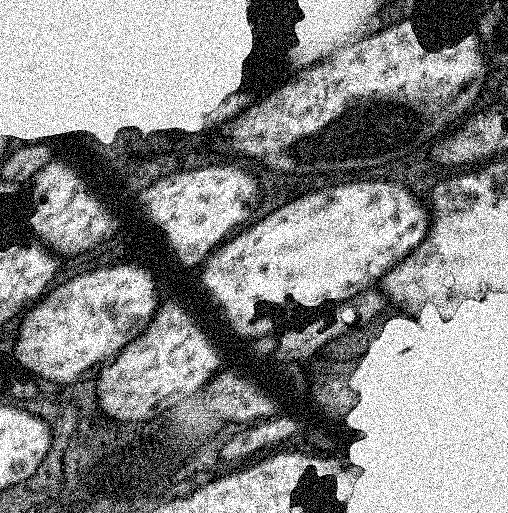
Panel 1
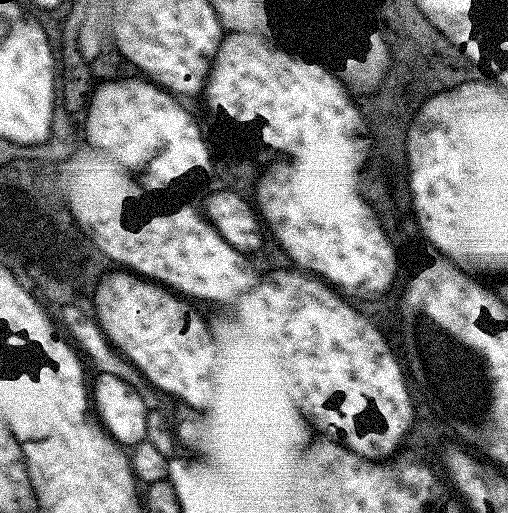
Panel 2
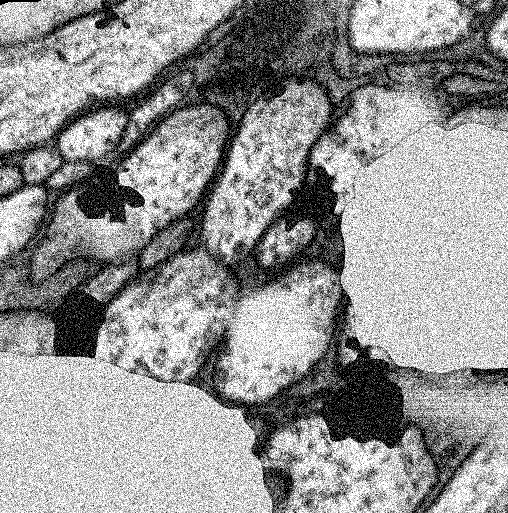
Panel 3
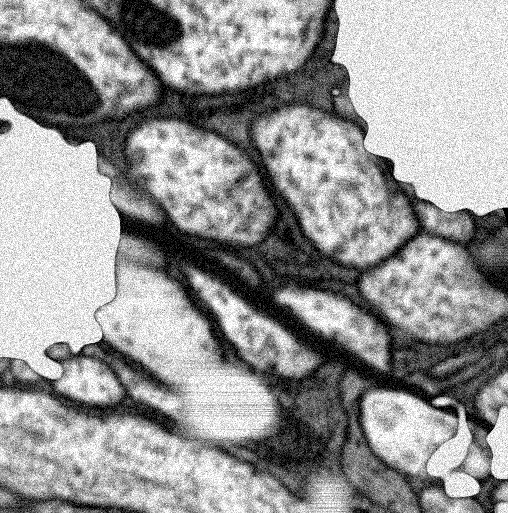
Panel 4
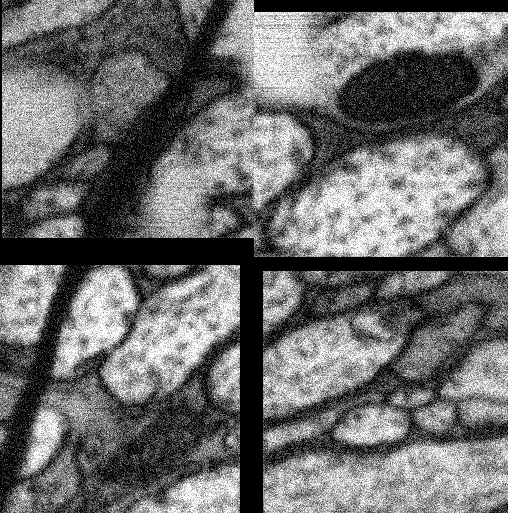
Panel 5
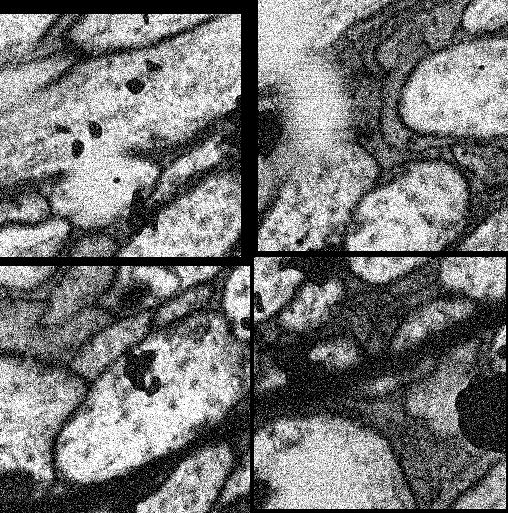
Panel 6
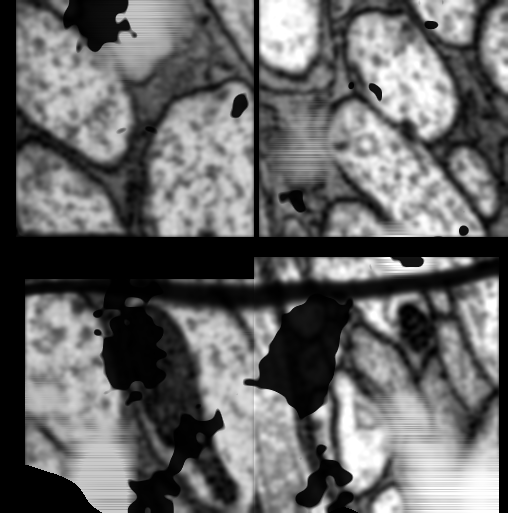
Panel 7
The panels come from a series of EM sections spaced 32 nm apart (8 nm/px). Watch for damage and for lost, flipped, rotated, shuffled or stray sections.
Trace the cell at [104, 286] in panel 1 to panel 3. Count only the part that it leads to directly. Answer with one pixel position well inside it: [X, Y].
[375, 132]

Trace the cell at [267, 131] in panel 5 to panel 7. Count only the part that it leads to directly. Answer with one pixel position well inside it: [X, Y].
[68, 219]

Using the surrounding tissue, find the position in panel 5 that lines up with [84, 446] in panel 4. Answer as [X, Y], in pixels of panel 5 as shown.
[365, 487]

